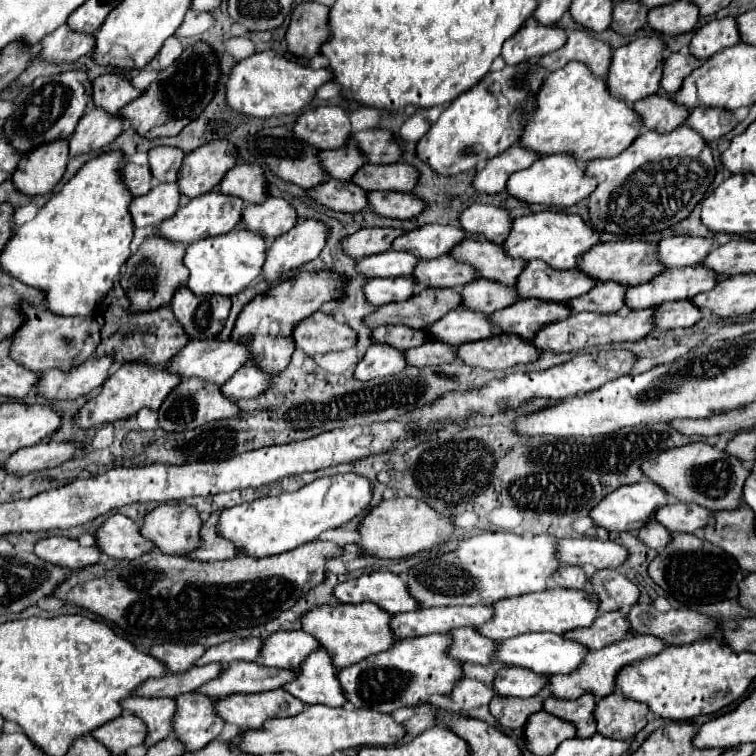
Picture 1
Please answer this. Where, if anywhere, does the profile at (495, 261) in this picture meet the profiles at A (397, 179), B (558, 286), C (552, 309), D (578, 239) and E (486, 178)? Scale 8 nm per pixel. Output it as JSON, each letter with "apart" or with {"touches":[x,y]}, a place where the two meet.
{"A":"apart","B":{"touches":[519,273]},"C":"apart","D":{"touches":[512,256]},"E":"apart"}

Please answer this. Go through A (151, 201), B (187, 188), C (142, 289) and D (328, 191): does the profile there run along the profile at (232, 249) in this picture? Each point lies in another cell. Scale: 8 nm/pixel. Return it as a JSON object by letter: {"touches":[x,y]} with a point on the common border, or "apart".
{"A":"apart","B":"apart","C":{"touches":[185,265]},"D":"apart"}

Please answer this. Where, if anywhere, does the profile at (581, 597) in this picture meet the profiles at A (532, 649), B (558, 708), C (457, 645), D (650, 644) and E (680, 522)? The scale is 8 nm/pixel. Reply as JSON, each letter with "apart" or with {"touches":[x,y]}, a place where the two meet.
{"A":{"touches":[530,632]},"B":"apart","C":{"touches":[483,635]},"D":"apart","E":"apart"}

